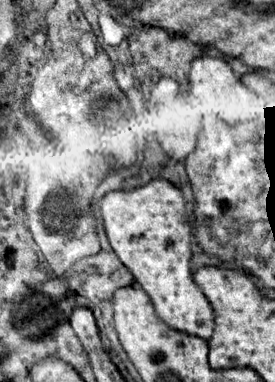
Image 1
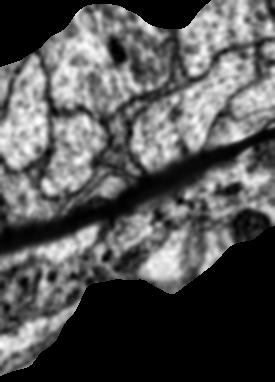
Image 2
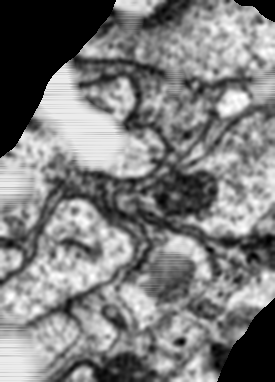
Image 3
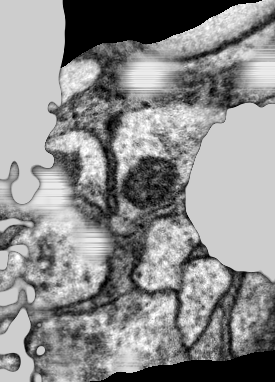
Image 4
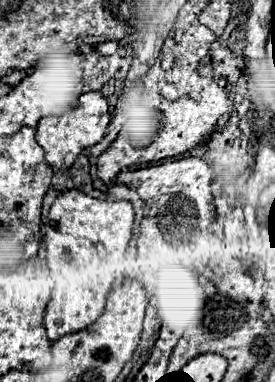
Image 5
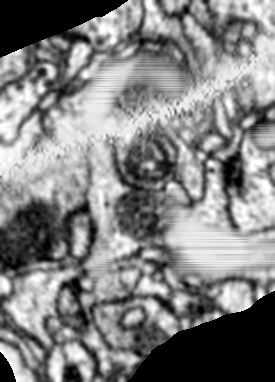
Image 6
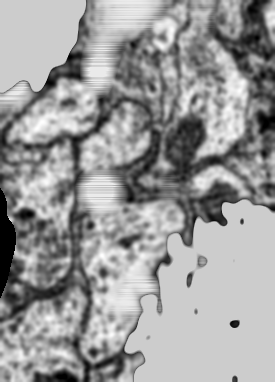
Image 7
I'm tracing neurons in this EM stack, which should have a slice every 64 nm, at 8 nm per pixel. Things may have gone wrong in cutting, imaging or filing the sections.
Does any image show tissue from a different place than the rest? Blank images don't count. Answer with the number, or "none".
6

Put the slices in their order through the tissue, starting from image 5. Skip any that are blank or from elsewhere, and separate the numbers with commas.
5, 1, 2, 4, 3, 7

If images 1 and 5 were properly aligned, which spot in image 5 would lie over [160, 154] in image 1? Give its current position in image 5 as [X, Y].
[74, 168]

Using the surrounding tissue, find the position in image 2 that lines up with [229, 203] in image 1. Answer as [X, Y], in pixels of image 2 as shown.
[111, 44]

